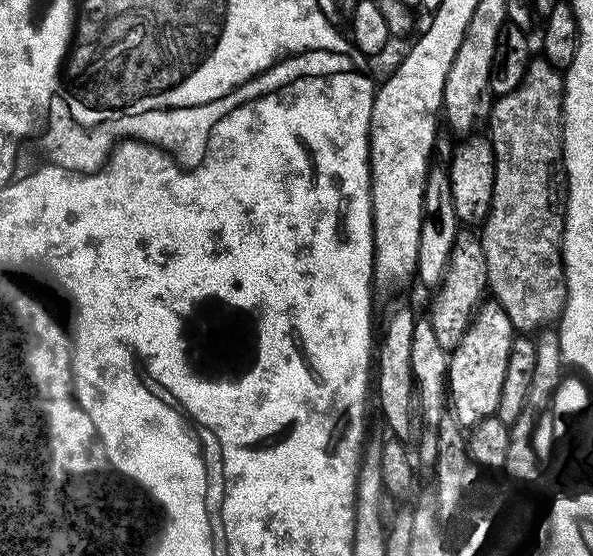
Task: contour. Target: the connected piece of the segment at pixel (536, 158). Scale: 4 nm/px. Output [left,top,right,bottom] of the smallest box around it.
[479,59,568,334]

